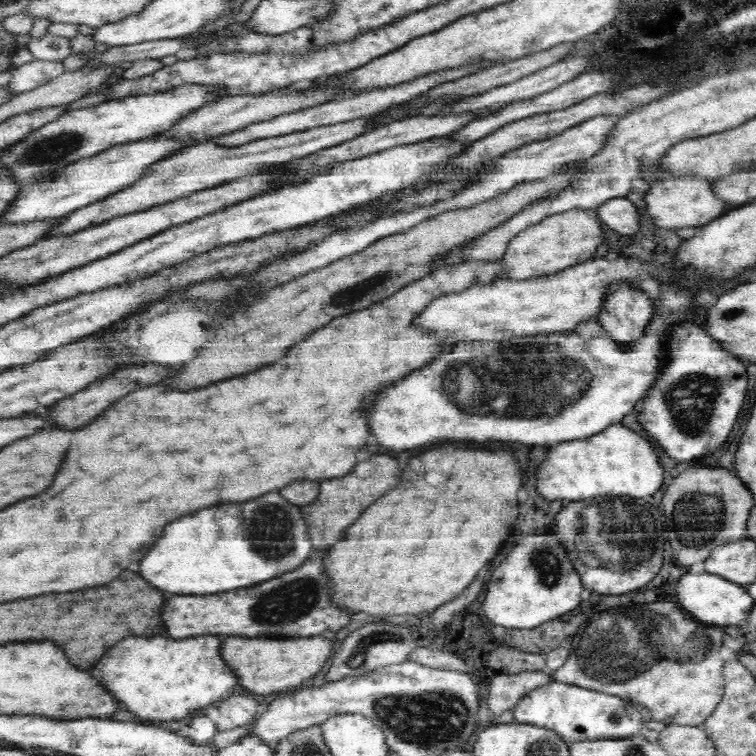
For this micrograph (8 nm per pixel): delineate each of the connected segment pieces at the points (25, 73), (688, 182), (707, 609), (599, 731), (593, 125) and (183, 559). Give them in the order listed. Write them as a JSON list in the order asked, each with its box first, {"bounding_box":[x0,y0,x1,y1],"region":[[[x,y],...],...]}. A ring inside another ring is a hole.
[{"bounding_box":[8,60,66,98],"region":[[[38,60],[27,62],[13,70],[12,78],[8,82],[8,95],[10,98],[20,93],[34,90],[40,85],[48,84],[66,72],[62,61]]]},{"bounding_box":[645,176,730,229],"region":[[[669,176],[667,179],[650,183],[645,193],[646,210],[658,228],[673,229],[686,226],[704,226],[730,210],[730,206],[718,199],[712,191],[714,180],[702,176]]]},{"bounding_box":[676,574,754,626],"region":[[[684,574],[678,580],[676,586],[676,598],[678,604],[690,614],[695,620],[702,622],[710,622],[710,624],[718,624],[724,626],[724,620],[730,624],[739,625],[742,620],[747,620],[748,612],[754,604],[754,600],[748,594],[748,589],[740,584],[722,580],[720,576],[708,576],[706,574]]]},{"bounding_box":[512,681,646,743],"region":[[[551,681],[548,685],[531,690],[512,709],[516,722],[552,730],[569,743],[598,739],[628,739],[641,735],[646,727],[641,713],[630,701],[564,682]]]},{"bounding_box":[444,115,616,212],"region":[[[598,115],[564,130],[562,134],[558,134],[554,138],[538,140],[538,142],[511,150],[495,159],[497,160],[496,172],[492,172],[492,176],[488,176],[488,184],[480,184],[480,188],[472,188],[472,192],[468,192],[468,196],[460,196],[460,200],[452,200],[452,204],[444,204],[444,212],[470,208],[470,205],[491,199],[511,189],[514,185],[554,176],[560,172],[560,168],[568,168],[568,162],[593,158],[607,144],[608,136],[611,136],[615,124],[616,120],[610,118],[610,115]]]},{"bounding_box":[140,492,312,594],"region":[[[270,492],[268,496],[260,496],[248,502],[232,502],[224,506],[202,508],[194,516],[180,518],[164,528],[162,538],[152,546],[152,550],[140,560],[140,576],[146,578],[158,590],[166,590],[172,594],[216,594],[236,588],[246,588],[270,578],[276,578],[284,572],[296,570],[302,566],[312,552],[312,544],[306,532],[306,524],[296,506],[288,504],[278,492]],[[224,512],[234,516],[234,528],[224,530]]]}]

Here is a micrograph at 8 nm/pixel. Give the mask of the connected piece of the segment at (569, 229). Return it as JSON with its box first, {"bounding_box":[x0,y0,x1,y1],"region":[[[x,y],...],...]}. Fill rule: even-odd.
{"bounding_box":[502,210,602,281],"region":[[[572,210],[550,215],[519,232],[508,243],[502,256],[507,278],[515,281],[555,275],[568,267],[586,262],[602,246],[602,224],[596,210]]]}

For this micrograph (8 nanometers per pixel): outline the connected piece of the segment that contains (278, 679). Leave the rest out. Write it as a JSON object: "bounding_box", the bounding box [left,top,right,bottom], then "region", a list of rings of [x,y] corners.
{"bounding_box":[220,636,332,695],"region":[[[322,636],[316,638],[296,638],[296,640],[224,640],[224,646],[220,648],[220,654],[224,654],[224,662],[232,668],[236,674],[237,684],[250,690],[256,695],[268,695],[275,692],[290,692],[300,688],[312,676],[319,678],[327,669],[326,662],[332,654],[332,642],[324,640]]]}

